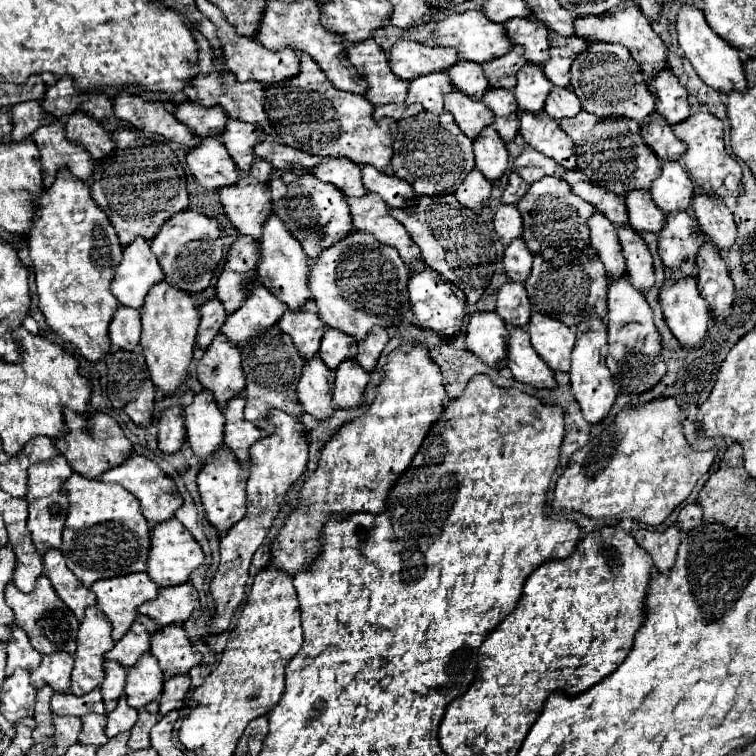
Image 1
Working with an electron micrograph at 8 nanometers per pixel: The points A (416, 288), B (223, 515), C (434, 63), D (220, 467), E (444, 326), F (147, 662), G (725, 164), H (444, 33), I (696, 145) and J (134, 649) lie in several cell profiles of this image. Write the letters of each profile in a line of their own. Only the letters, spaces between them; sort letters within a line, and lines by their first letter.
A E
B D
C
F
G I
H
J

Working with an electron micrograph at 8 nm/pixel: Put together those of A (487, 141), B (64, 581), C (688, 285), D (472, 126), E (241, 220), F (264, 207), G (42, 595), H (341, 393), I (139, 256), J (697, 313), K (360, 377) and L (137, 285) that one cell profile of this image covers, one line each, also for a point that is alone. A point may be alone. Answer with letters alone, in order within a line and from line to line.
A
B
C J
D
E F
G
H K
I L

